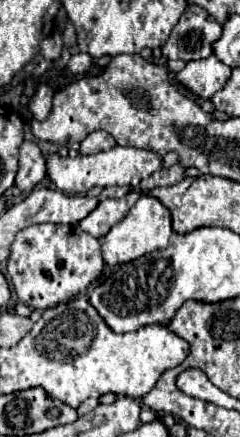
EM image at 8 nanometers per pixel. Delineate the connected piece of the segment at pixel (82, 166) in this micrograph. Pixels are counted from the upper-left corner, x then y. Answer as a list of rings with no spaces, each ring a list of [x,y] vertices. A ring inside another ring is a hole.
[[[115,146],[109,152],[99,152],[93,156],[77,156],[77,158],[63,158],[57,152],[45,156],[47,162],[47,176],[55,182],[55,186],[69,194],[81,194],[89,192],[93,186],[107,188],[107,186],[137,186],[139,180],[145,180],[147,176],[159,172],[163,168],[163,158],[151,150],[139,150],[139,148],[125,148]]]

